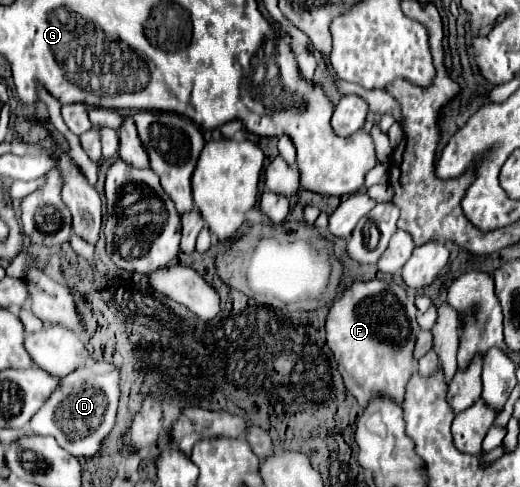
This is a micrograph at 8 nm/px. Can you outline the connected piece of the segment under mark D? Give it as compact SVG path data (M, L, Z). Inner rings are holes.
M93 363L91 367L81 367L61 379L61 385L51 395L51 399L37 411L31 419L29 429L39 435L51 435L61 449L69 451L73 457L95 457L107 435L115 427L117 405L119 405L119 369L113 363Z

